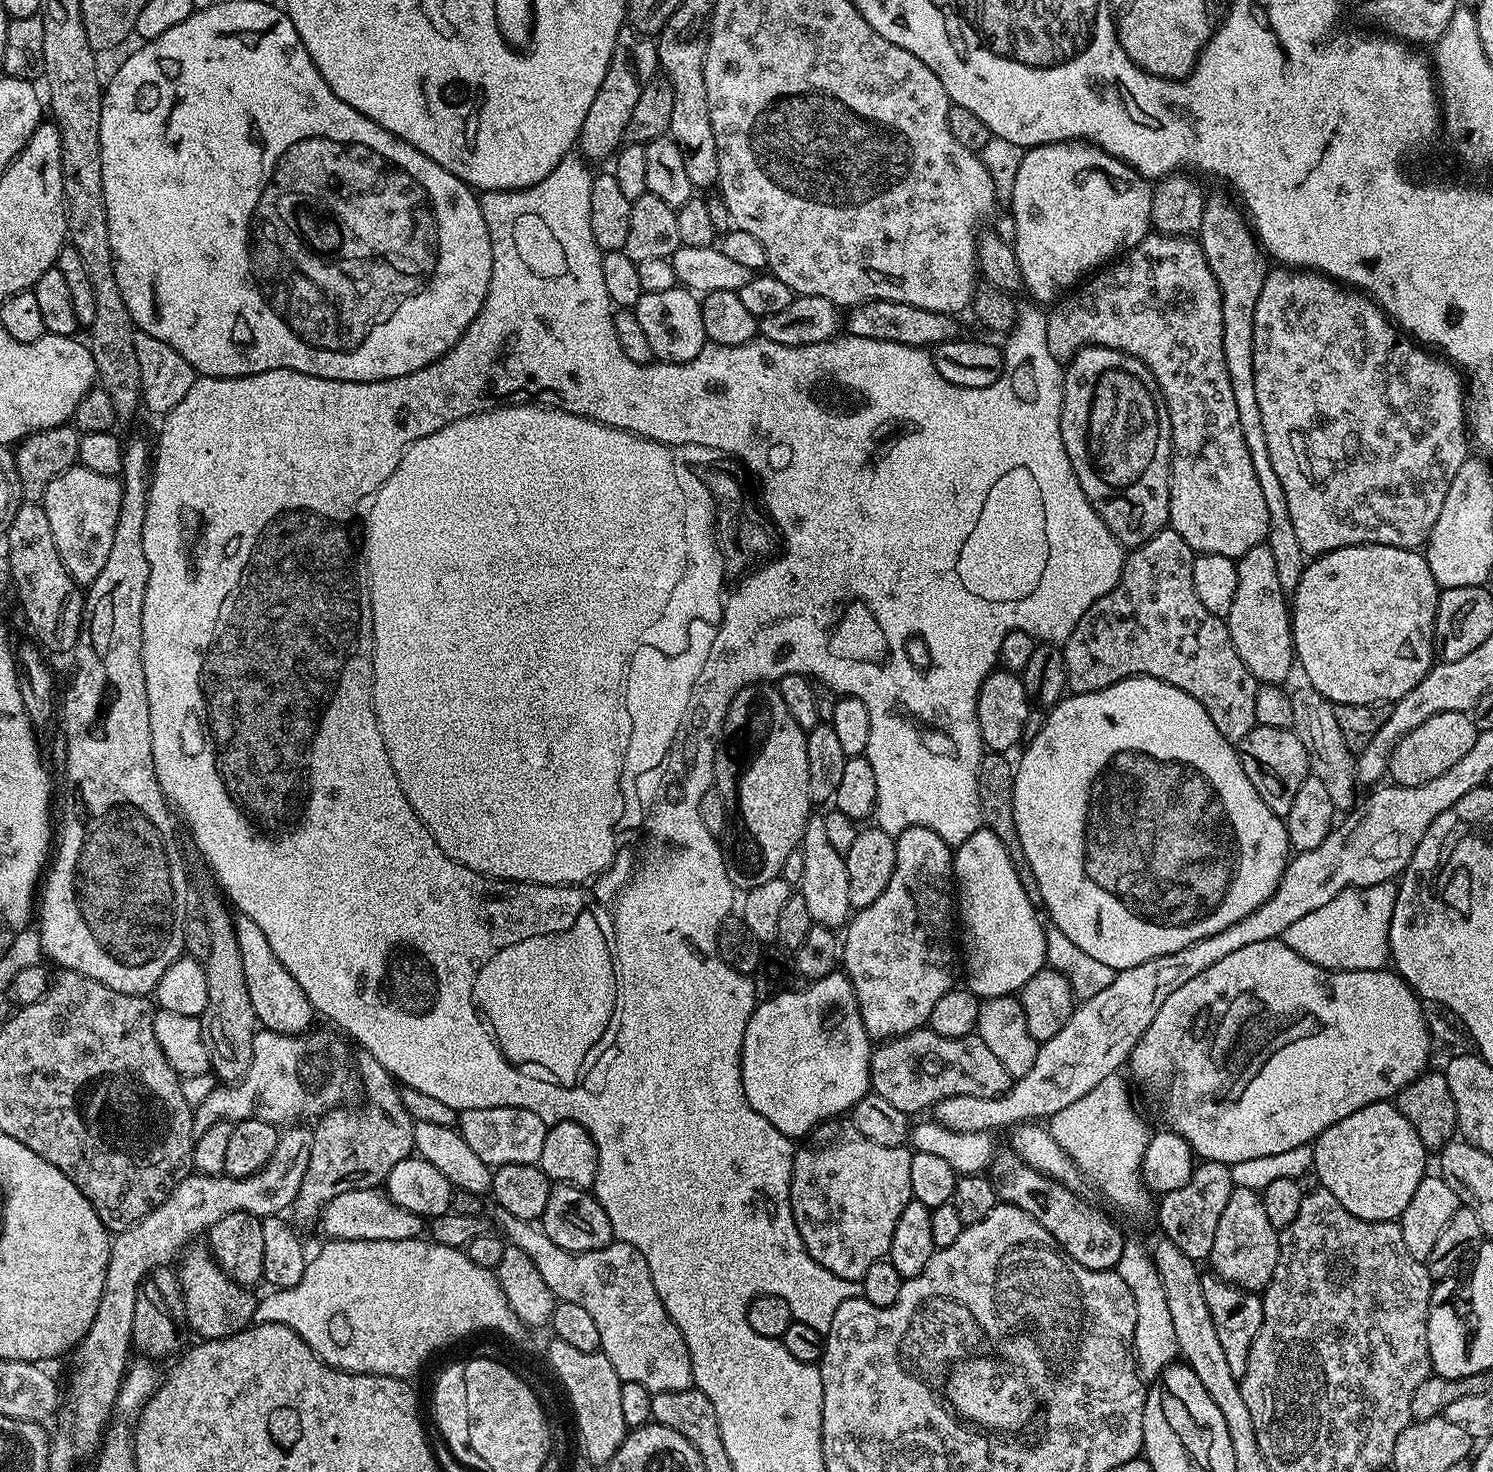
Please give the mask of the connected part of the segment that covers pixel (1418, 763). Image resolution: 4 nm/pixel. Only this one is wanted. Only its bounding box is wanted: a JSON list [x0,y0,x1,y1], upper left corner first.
[1387,712,1476,786]

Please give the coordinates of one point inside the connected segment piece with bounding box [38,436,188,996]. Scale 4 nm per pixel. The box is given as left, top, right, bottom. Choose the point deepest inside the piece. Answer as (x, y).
(113, 909)

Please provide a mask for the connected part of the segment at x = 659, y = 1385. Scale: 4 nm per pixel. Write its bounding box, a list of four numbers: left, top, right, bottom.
[490,1207,693,1393]

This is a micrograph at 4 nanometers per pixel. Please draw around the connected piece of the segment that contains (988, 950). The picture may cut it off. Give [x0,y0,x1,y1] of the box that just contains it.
[952,827,1045,998]

